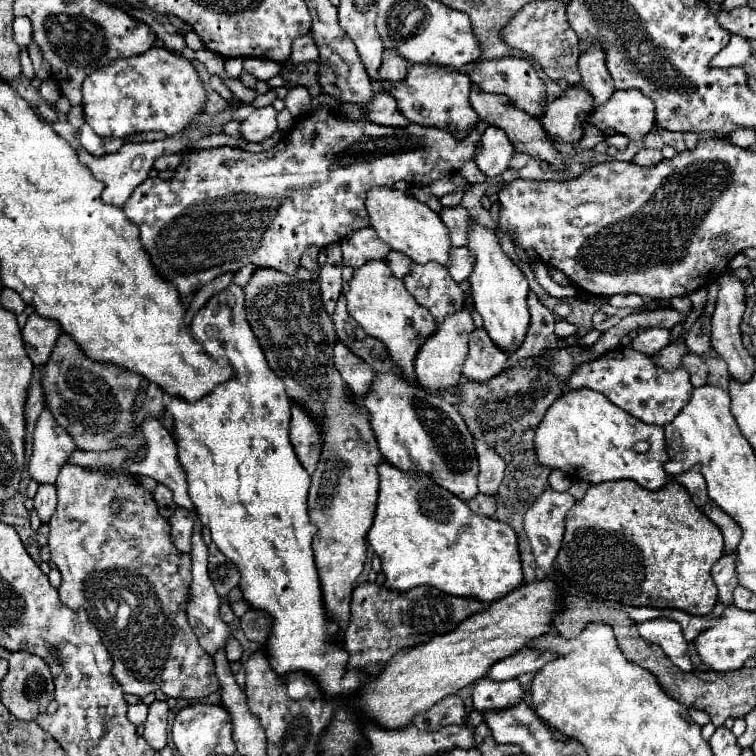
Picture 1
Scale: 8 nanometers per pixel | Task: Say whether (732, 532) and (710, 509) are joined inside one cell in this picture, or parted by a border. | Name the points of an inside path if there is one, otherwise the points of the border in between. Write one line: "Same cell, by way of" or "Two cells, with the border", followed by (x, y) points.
Same cell, by way of (723, 519)

